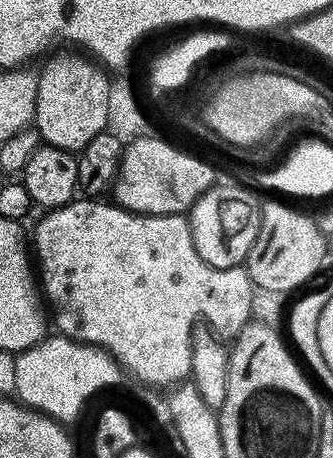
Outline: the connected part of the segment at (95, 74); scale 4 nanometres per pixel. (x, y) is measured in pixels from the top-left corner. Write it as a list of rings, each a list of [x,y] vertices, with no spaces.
[[[82,53],[66,54],[70,55],[55,54],[50,57],[55,59],[47,58],[46,68],[38,75],[33,126],[37,127],[45,146],[81,153],[97,134],[107,130],[108,101],[112,83],[106,80],[107,72],[95,60]]]

